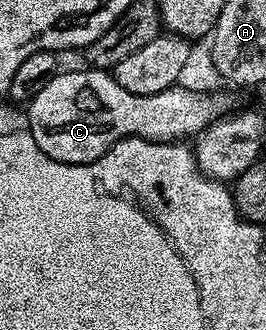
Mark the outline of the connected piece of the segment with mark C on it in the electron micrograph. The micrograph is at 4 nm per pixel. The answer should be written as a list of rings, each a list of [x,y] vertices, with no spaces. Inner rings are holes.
[[[58,70],[57,75],[51,77],[51,81],[47,81],[47,85],[43,85],[43,89],[39,89],[27,104],[27,129],[35,137],[35,145],[39,145],[47,157],[60,163],[93,165],[96,159],[108,156],[121,139],[149,139],[152,143],[189,141],[234,110],[233,99],[229,95],[208,95],[205,91],[192,91],[182,85],[168,87],[154,95],[136,95],[127,93],[127,89],[123,89],[108,70],[84,70]]]

